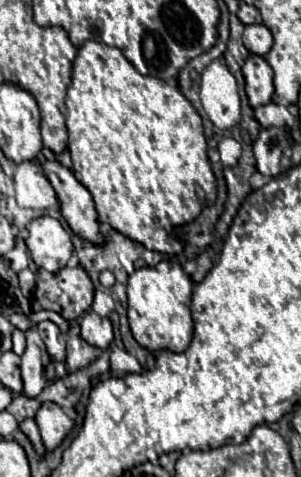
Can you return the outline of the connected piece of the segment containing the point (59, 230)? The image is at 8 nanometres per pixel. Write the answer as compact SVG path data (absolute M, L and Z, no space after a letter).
M42 216L28 224L26 246L38 268L56 274L72 256L72 240L56 218Z

